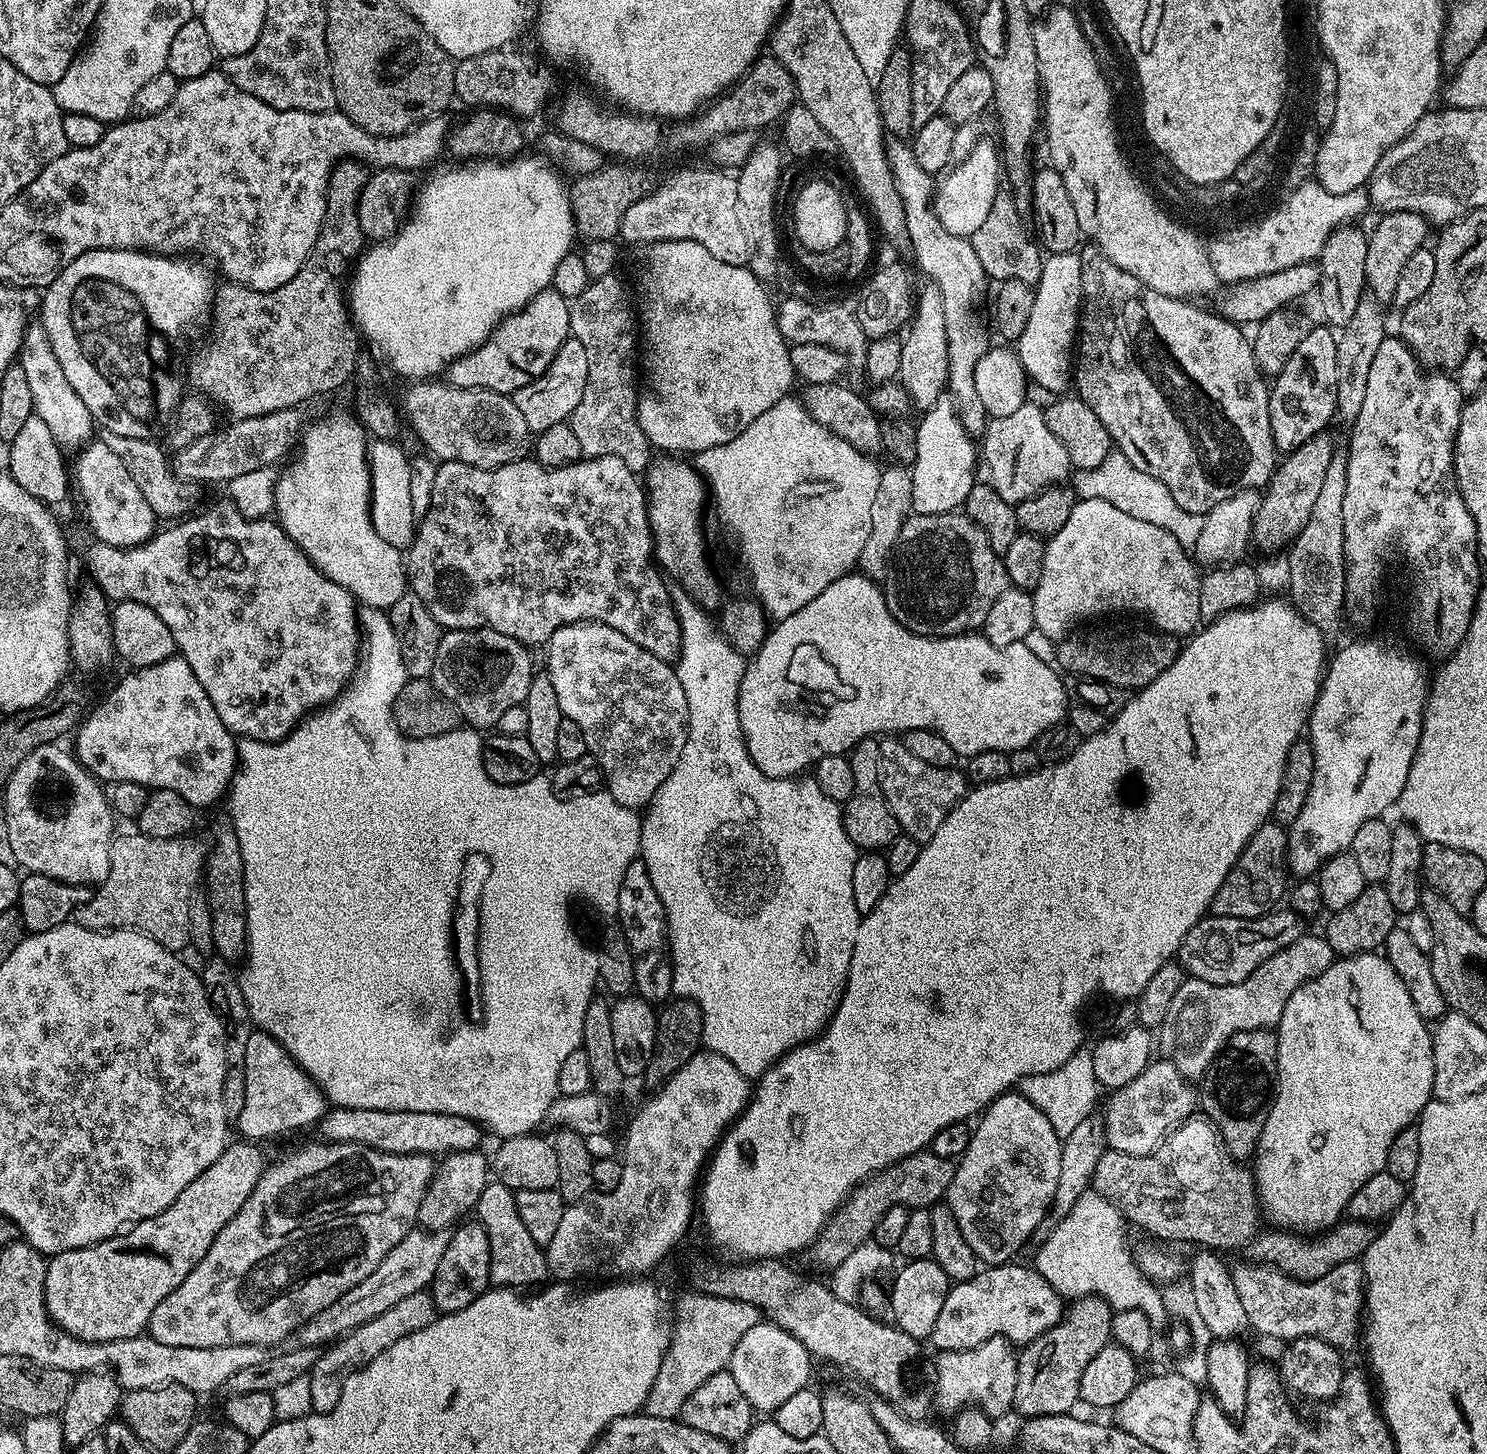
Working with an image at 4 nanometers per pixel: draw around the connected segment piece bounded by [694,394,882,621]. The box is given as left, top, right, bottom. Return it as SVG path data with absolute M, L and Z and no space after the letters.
M795 395L783 396L766 414L754 418L738 438L726 442L722 446L714 446L710 450L699 453L695 457L694 464L701 476L704 477L707 487L710 489L710 500L716 503L716 516L720 519L720 524L736 539L736 548L740 551L740 560L744 563L744 568L748 571L748 576L752 579L752 588L755 599L761 609L773 621L785 620L790 618L790 614L798 614L806 602L811 602L813 598L818 598L830 582L838 582L838 578L847 576L859 565L862 546L866 546L866 538L870 538L870 509L874 502L874 494L878 490L878 478L880 477L881 465L876 465L871 455L854 450L850 442L838 438L826 426L822 426L816 419L808 413L807 408L799 399L795 400Z

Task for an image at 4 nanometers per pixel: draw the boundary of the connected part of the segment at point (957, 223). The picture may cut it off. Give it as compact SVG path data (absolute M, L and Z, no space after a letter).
M984 138L979 139L970 154L963 157L942 178L947 177L941 184L939 181L934 192L933 208L940 225L948 233L970 238L983 225L984 219L987 219L991 203L1000 191L998 184L1002 176L1002 158L996 144L995 146Z

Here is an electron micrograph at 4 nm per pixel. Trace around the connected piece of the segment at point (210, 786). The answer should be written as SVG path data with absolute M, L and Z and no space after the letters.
M177 654L154 666L125 671L116 689L85 715L75 729L74 755L83 768L97 780L109 785L118 782L138 782L143 788L174 790L192 804L193 809L208 808L220 795L229 791L238 767L238 740L232 731L222 726L210 694L202 690L202 682L194 678L194 670Z

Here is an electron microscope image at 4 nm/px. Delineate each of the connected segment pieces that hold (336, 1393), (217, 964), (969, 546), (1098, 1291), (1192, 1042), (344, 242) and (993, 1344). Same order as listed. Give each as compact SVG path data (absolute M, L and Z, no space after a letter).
M425 1290L418 1294L409 1294L395 1306L390 1306L386 1314L378 1314L370 1322L358 1326L353 1332L340 1337L317 1355L314 1366L308 1374L312 1399L312 1412L329 1412L338 1406L338 1398L342 1398L344 1379L354 1374L359 1368L365 1368L371 1360L378 1358L382 1350L387 1350L398 1342L398 1338L406 1338L406 1334L414 1334L414 1330L422 1330L422 1326L430 1326L438 1313L431 1291Z
M212 958L212 961L202 968L200 981L204 983L212 1008L220 1015L220 1020L224 1024L224 1049L228 1059L228 1073L224 1075L222 1106L226 1110L229 1121L236 1122L239 1121L242 1106L246 1102L244 1059L246 1058L246 1042L250 1042L250 1034L254 1030L252 1017L248 1015L246 998L242 998L237 969L229 961Z
M955 510L936 514L918 513L908 517L908 521L902 526L902 530L898 534L898 542L892 551L892 559L888 565L888 570L884 573L882 587L886 598L886 606L890 606L890 614L894 614L894 618L898 622L902 622L902 626L906 626L906 630L917 632L920 636L962 636L983 629L986 614L990 614L990 606L994 606L994 602L998 602L998 594L1002 594L1010 585L1001 553L994 551L988 545L986 534L982 534L980 527L970 517Z
M1095 1190L1084 1192L1083 1196L1078 1198L1074 1208L1070 1213L1061 1217L1047 1236L1042 1246L1036 1254L1034 1267L1044 1278L1050 1282L1053 1289L1066 1298L1079 1298L1082 1296L1098 1296L1106 1300L1107 1304L1115 1312L1122 1310L1140 1310L1150 1318L1152 1328L1162 1330L1167 1323L1169 1325L1170 1317L1165 1310L1162 1290L1147 1277L1144 1277L1137 1267L1133 1251L1126 1246L1126 1222L1117 1210L1111 1206L1106 1198L1102 1198Z
M1305 934L1298 942L1286 946L1286 950L1278 950L1274 955L1262 962L1248 978L1234 985L1211 985L1191 978L1186 978L1182 986L1178 986L1178 994L1174 994L1174 1002L1170 1002L1170 1010L1166 1010L1166 1018L1158 1029L1158 1052L1165 1060L1169 1060L1183 1076L1189 1078L1203 1077L1213 1060L1228 1047L1228 1039L1235 1032L1242 1030L1258 1030L1259 1028L1275 1029L1282 1018L1282 1010L1286 1010L1286 1002L1294 990L1298 990L1306 981L1322 974L1334 963L1332 947L1323 935Z
M342 160L332 167L328 179L326 214L320 227L320 236L314 242L306 262L278 290L263 292L241 284L224 282L215 289L214 303L210 313L212 341L208 349L196 360L189 370L187 379L197 393L201 393L213 405L224 407L232 420L245 420L265 416L283 408L304 406L307 400L340 388L348 379L353 379L358 363L356 344L348 337L350 332L350 309L346 303L346 281L350 269L366 247L362 226L358 226L358 198L362 186L366 186L370 175L369 165L359 160Z
M995 1336L986 1342L982 1342L982 1346L971 1348L970 1350L962 1350L961 1352L945 1352L941 1351L940 1356L936 1360L936 1400L934 1396L934 1404L941 1408L944 1412L955 1414L961 1408L975 1406L981 1408L988 1416L999 1418L1007 1408L1011 1409L1014 1405L1014 1386L1018 1382L1018 1352L1014 1345L1006 1338Z

